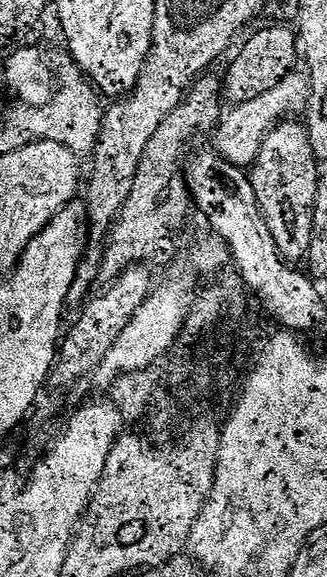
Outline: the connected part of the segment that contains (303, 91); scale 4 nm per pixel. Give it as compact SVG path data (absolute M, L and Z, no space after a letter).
M295 69L279 84L274 85L273 89L261 94L261 97L234 104L230 108L232 111L228 110L222 116L222 122L213 135L213 139L219 142L219 155L237 167L250 168L274 128L292 117L299 117L301 113L303 115L308 110L310 97L311 80L302 70Z

